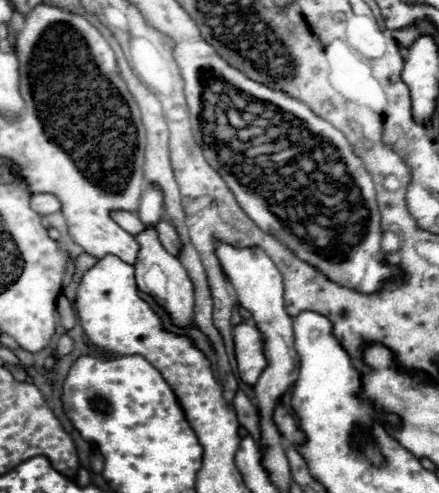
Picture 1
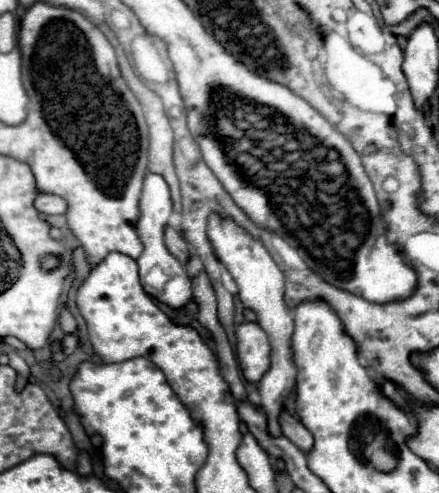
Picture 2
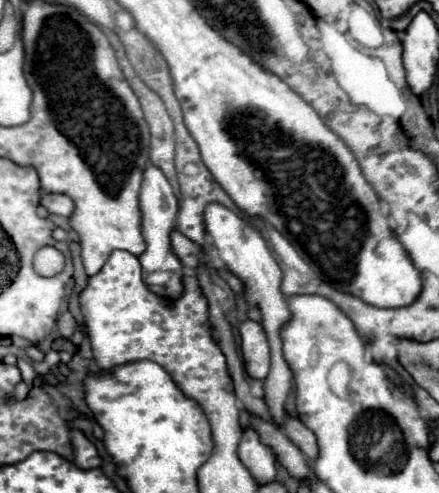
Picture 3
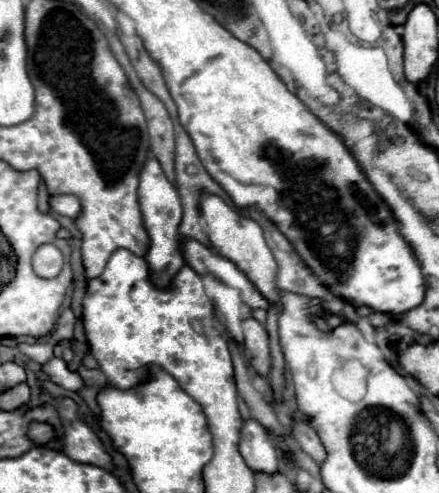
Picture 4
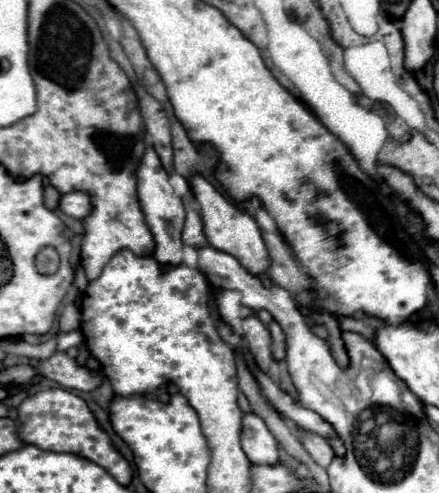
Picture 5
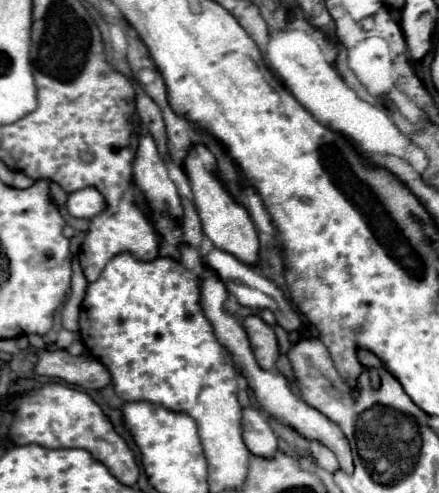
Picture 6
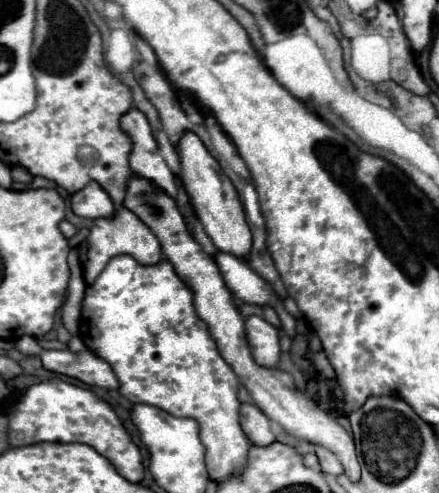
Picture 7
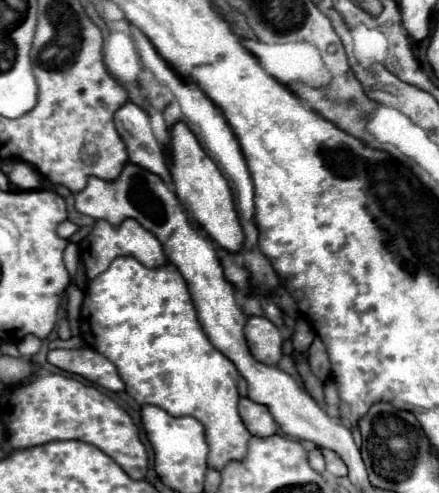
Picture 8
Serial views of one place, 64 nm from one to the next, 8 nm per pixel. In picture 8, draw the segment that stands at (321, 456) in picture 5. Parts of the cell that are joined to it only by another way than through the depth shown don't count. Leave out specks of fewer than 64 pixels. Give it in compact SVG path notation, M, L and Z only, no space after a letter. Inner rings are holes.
M322 448L320 450L322 452L322 456L324 456L324 460L326 460L326 472L328 474L332 474L332 476L346 476L346 464L332 452L332 450L326 450L326 448Z

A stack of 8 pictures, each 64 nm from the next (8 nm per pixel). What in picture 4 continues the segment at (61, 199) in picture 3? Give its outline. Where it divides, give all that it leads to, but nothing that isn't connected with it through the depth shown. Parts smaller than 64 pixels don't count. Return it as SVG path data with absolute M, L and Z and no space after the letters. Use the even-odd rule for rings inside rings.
M68 194L50 196L50 208L52 208L52 212L68 216L68 218L76 218L80 214L78 198L76 196L68 196Z

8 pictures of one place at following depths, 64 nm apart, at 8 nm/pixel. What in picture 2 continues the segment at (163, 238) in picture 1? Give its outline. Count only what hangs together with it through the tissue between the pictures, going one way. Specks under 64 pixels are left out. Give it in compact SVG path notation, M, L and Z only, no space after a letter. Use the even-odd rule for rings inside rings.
M166 226L164 228L164 244L172 252L172 256L176 256L182 264L186 264L192 250L190 250L188 242L182 238L182 234L178 230L174 230L172 226Z

